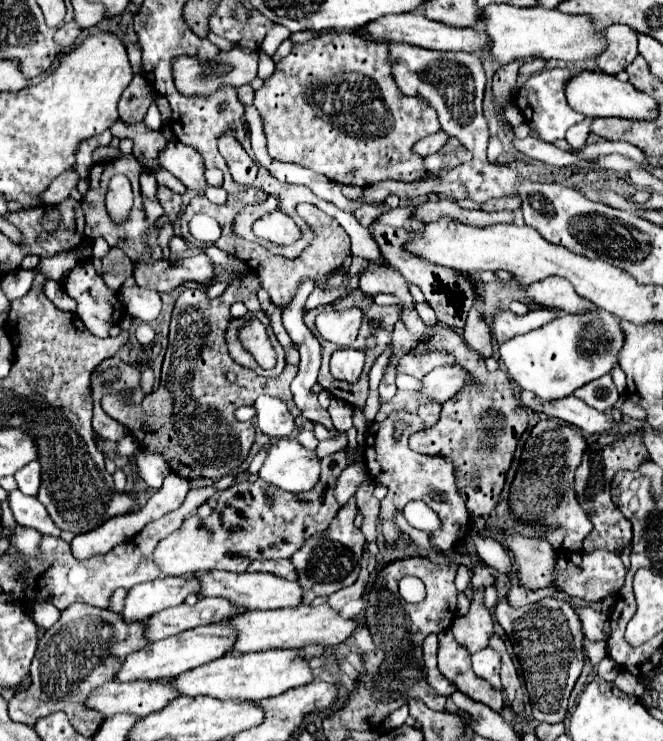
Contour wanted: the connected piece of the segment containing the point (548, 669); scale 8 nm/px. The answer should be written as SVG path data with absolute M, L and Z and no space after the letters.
M542 598L540 602L524 608L512 608L506 600L500 600L496 606L496 620L504 628L520 660L532 716L538 722L562 722L570 692L584 666L584 634L576 612L566 602L554 598Z

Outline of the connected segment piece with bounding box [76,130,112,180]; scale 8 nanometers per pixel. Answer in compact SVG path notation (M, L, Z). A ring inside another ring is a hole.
M106 130L102 136L96 136L96 138L88 138L86 142L82 142L78 146L78 154L76 154L76 170L80 172L80 176L86 180L88 178L88 172L92 170L92 152L100 146L108 146L112 140L112 134Z

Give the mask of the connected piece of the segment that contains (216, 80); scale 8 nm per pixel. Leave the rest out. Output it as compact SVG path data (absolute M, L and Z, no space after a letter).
M238 46L232 48L230 52L220 52L214 60L200 60L188 54L180 54L176 56L176 60L172 60L174 84L182 96L212 96L212 92L216 92L222 84L238 88L242 84L252 82L256 78L256 70L258 70L258 54L254 50Z

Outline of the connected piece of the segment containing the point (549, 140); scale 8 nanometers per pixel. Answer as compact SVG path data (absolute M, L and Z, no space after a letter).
M552 68L552 70L542 70L534 76L530 76L516 92L516 106L520 108L520 112L526 118L526 124L530 126L532 132L538 134L538 140L546 142L546 144L554 144L556 140L562 140L566 136L566 130L578 122L584 120L582 112L576 112L566 96L564 96L564 88L568 84L568 80L574 76L574 72L570 72L568 68Z

